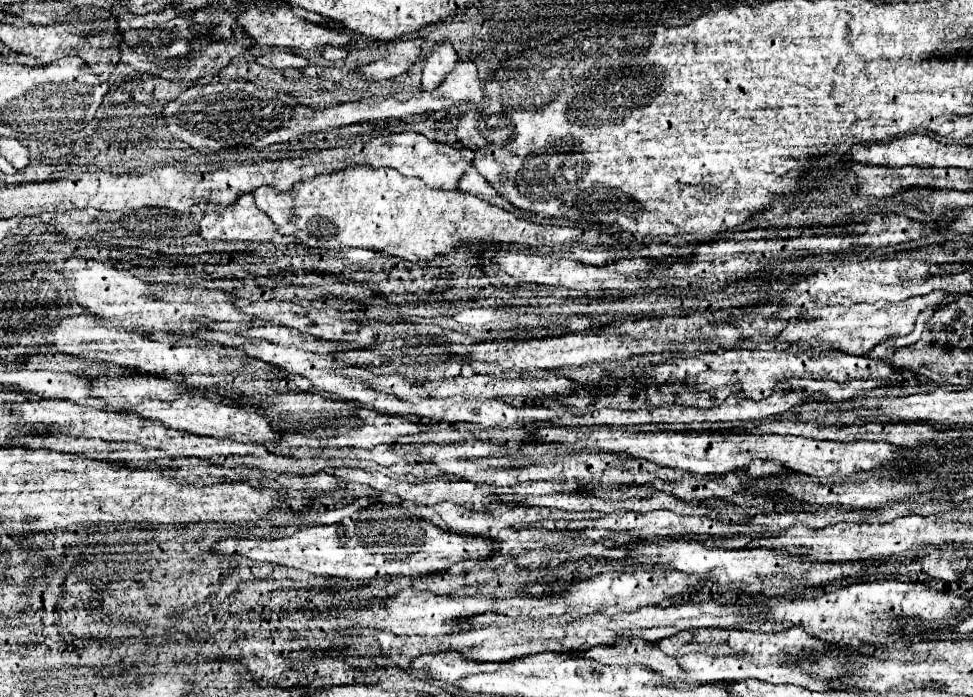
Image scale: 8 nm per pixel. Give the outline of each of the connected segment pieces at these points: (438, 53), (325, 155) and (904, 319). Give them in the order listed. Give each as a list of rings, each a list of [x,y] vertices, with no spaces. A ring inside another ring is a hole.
[[[441,39],[435,49],[423,59],[423,71],[421,71],[421,83],[425,89],[435,89],[447,73],[453,71],[455,63],[459,61],[455,49],[447,39]]]
[[[391,133],[391,135],[373,135],[369,141],[357,141],[351,147],[335,147],[335,149],[321,149],[321,151],[309,151],[303,157],[295,159],[277,159],[277,161],[263,161],[263,163],[243,163],[237,167],[227,167],[219,171],[211,171],[211,181],[203,179],[205,191],[197,191],[197,197],[203,201],[213,201],[219,205],[233,203],[239,195],[249,193],[251,189],[257,189],[261,185],[277,187],[279,191],[289,191],[293,183],[313,179],[319,173],[331,173],[355,165],[377,165],[377,167],[393,167],[401,175],[407,177],[421,177],[429,187],[433,189],[457,189],[457,179],[471,167],[473,159],[471,149],[455,149],[437,141],[427,139],[421,133]],[[223,173],[223,183],[221,183]]]
[[[933,291],[923,297],[911,297],[899,303],[889,303],[889,301],[877,301],[877,303],[855,303],[851,307],[845,305],[823,305],[823,307],[813,307],[805,311],[797,321],[791,321],[777,337],[775,341],[785,343],[785,345],[805,345],[817,341],[819,345],[833,347],[837,351],[849,353],[849,355],[865,355],[869,353],[877,343],[887,339],[889,335],[907,335],[913,331],[917,315],[931,305],[943,305],[955,301],[953,295],[945,291]]]

